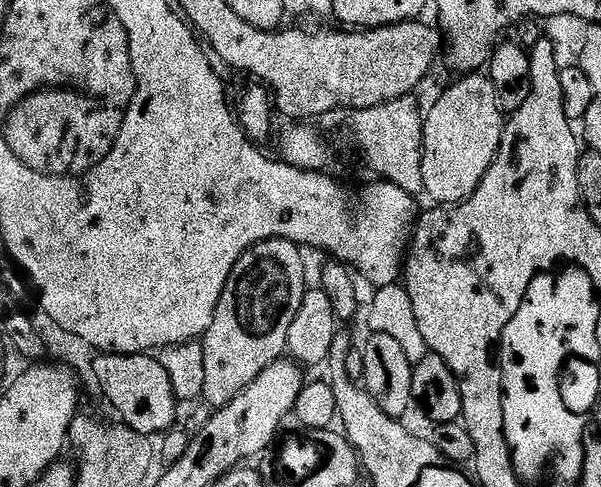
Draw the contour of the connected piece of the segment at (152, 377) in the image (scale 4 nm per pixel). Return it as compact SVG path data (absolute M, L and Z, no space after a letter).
M99 354L93 360L93 375L103 391L103 396L119 411L122 423L136 432L136 437L155 436L167 432L175 424L175 391L171 385L171 375L154 355L120 356Z

